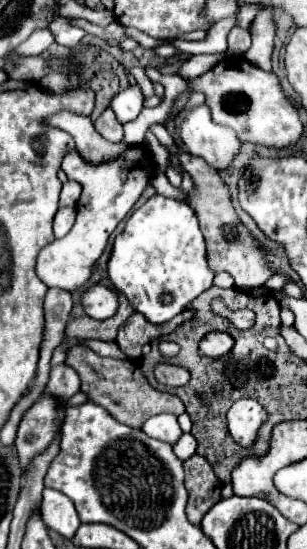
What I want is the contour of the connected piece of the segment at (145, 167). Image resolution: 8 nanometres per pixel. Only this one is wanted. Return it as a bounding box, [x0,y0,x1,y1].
[37,146,151,292]

